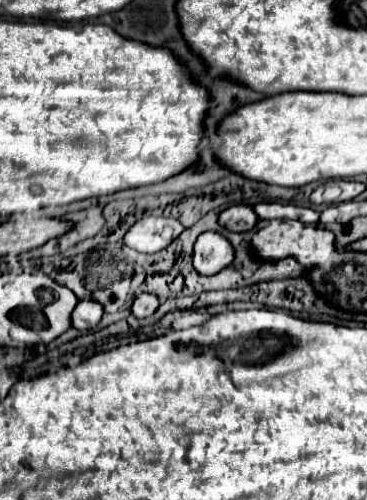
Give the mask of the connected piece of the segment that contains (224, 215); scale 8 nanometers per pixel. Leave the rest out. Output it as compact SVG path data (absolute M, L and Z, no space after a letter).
M235 204L219 214L219 224L231 232L249 232L257 224L257 214L247 204Z

